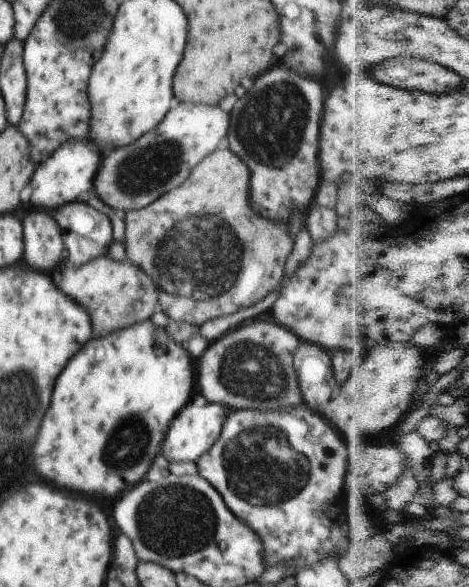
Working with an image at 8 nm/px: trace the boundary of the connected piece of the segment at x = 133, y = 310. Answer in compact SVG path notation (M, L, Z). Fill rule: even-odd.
M108 254L92 259L84 265L68 265L62 275L60 289L78 303L86 305L96 337L108 335L110 331L112 335L126 327L132 327L135 323L150 321L160 297L153 279L140 267L114 261Z

